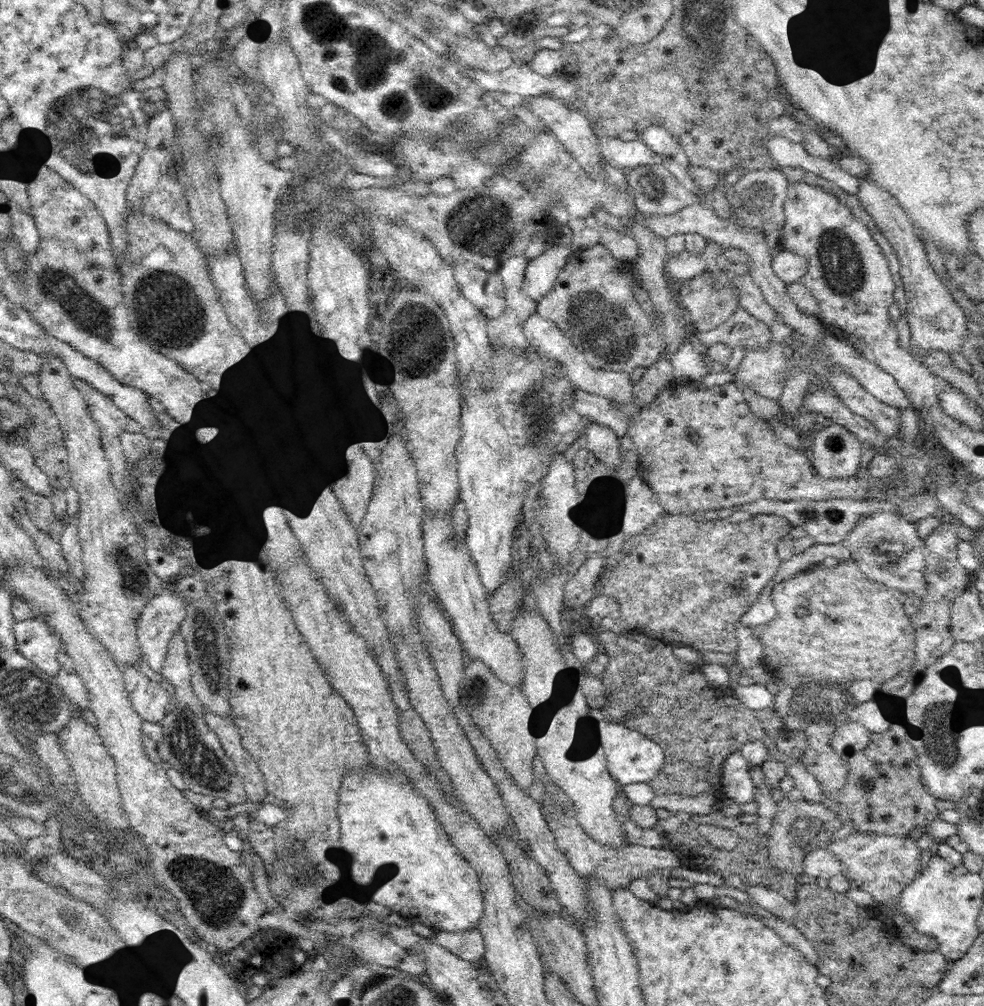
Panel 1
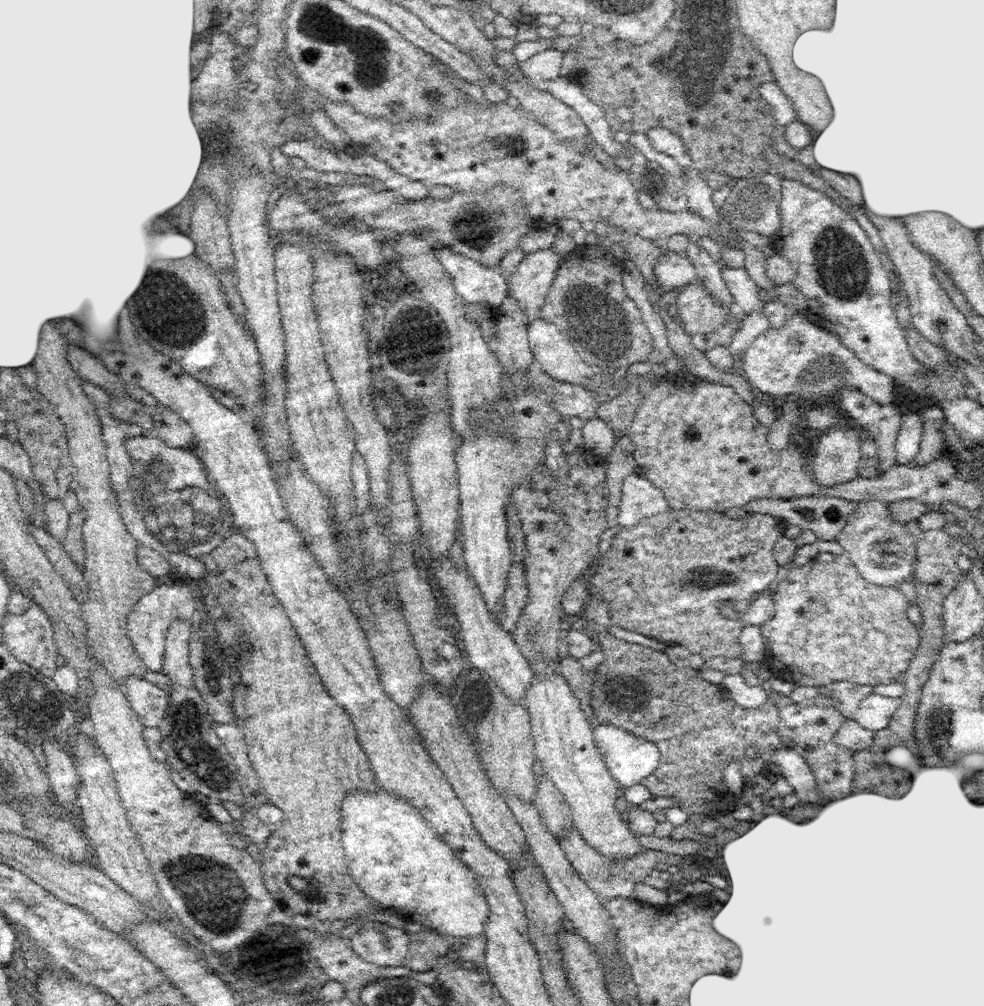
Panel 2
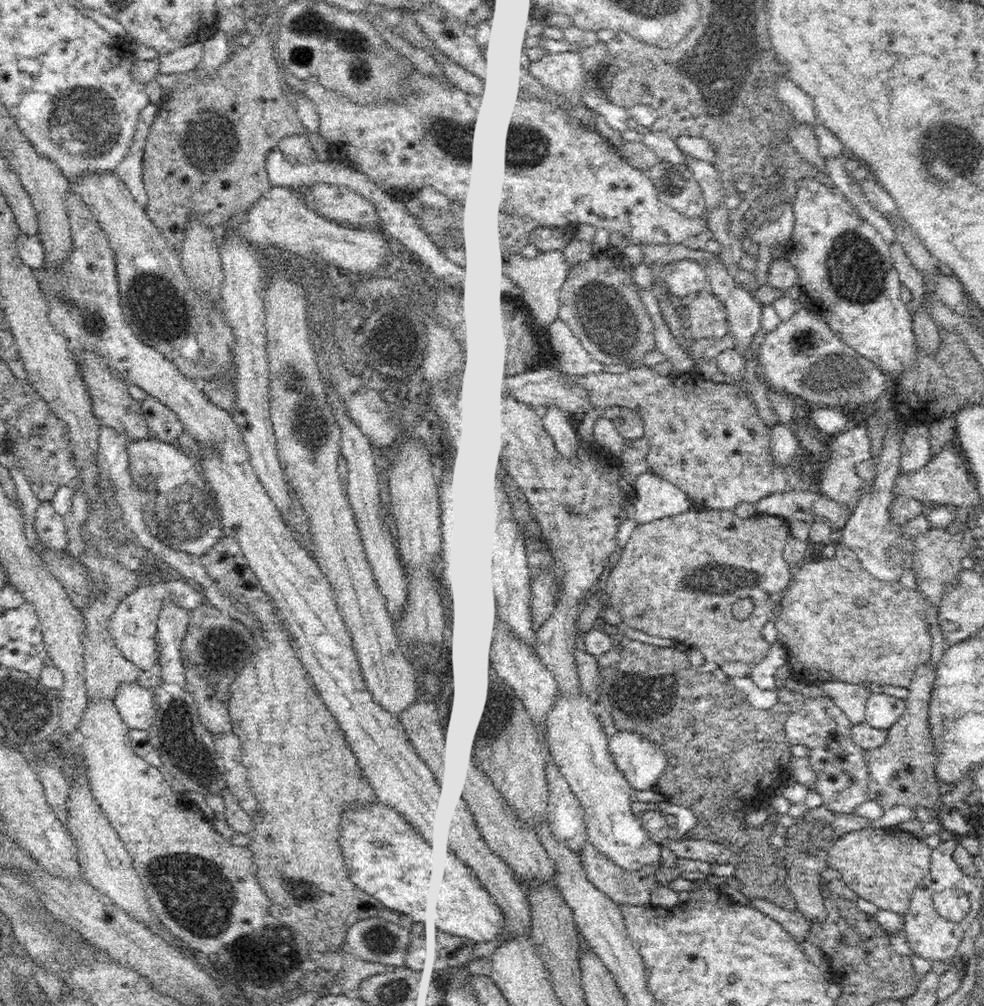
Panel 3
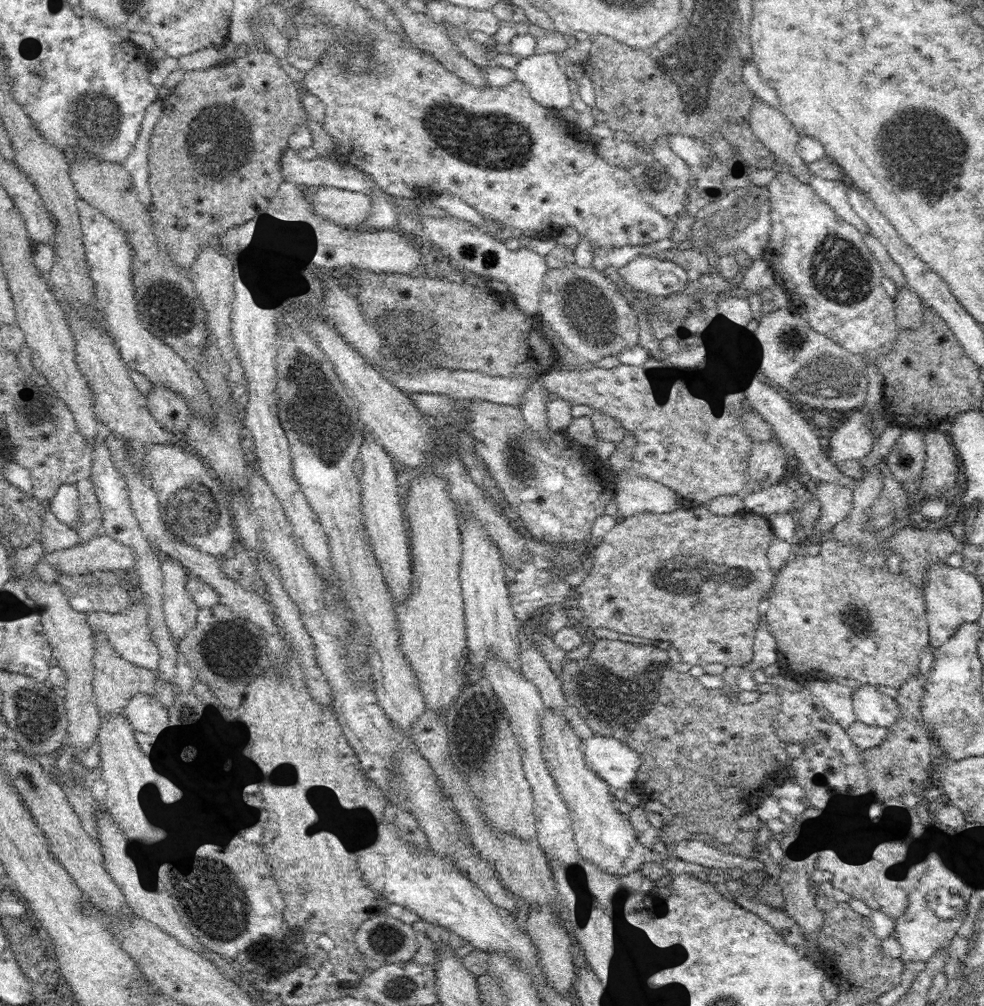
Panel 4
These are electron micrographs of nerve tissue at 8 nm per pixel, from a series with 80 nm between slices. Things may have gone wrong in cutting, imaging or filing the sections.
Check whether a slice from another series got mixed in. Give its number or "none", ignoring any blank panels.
none

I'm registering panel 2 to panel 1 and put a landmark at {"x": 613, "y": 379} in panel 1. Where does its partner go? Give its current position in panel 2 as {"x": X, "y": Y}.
{"x": 613, "y": 379}

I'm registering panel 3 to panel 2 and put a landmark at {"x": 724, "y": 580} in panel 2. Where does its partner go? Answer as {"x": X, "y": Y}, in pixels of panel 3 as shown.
{"x": 741, "y": 582}

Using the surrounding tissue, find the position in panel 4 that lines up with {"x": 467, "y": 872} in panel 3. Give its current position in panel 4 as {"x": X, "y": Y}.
{"x": 461, "y": 871}

